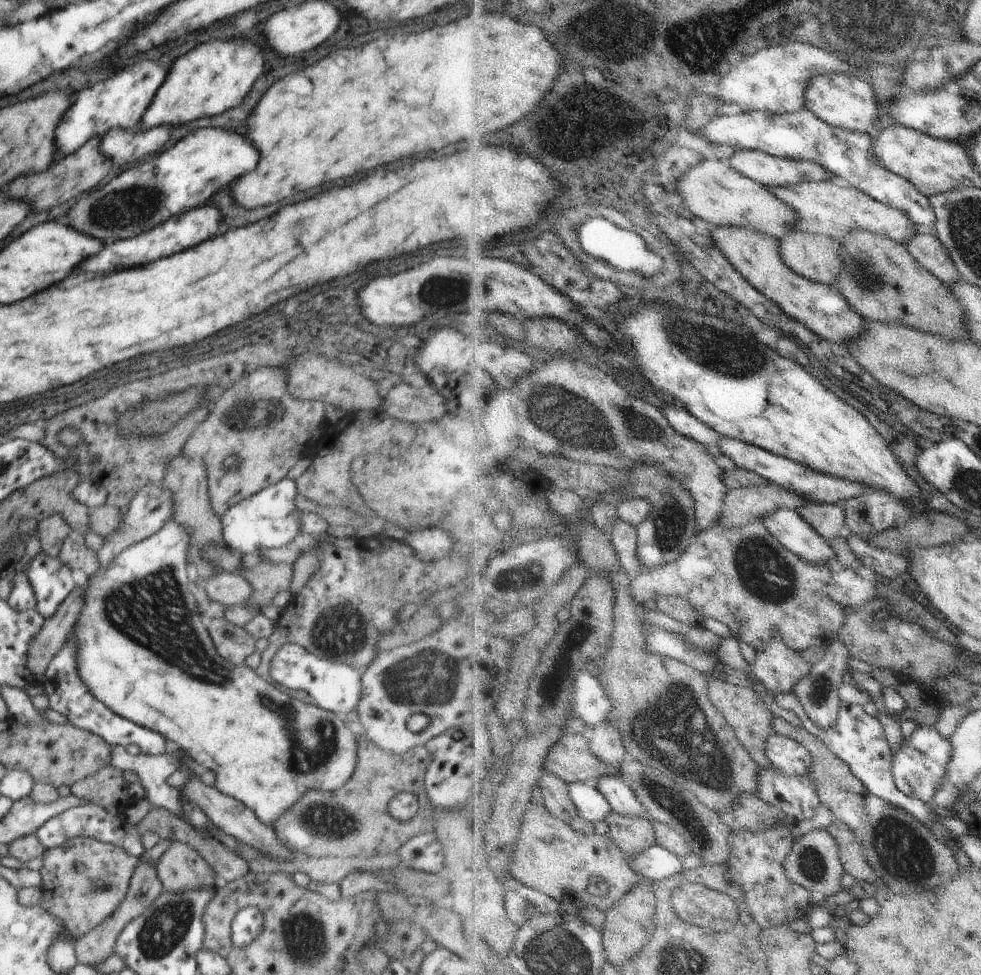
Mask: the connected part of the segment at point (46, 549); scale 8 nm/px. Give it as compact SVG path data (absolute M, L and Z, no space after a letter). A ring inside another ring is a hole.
M53 514L38 522L38 537L43 554L57 558L63 540L72 532L71 526L61 514Z

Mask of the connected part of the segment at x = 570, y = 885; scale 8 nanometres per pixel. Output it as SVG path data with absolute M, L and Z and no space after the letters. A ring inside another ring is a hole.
M533 802L524 819L520 838L517 840L517 847L511 862L511 873L518 881L541 890L560 902L572 902L578 908L601 908L609 914L640 882L639 874L630 868L625 855L626 852L611 836L599 835L597 832L593 835L578 832L570 823L557 817L546 805ZM594 876L601 876L609 884L610 890L607 896L594 896L590 892L590 884Z

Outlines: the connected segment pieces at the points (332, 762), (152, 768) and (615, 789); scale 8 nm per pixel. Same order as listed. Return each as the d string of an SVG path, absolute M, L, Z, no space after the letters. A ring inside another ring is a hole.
M170 518L158 532L125 548L106 569L100 568L100 570L89 572L89 580L84 585L86 592L83 611L78 619L78 626L75 626L74 632L72 632L72 636L79 644L77 658L79 675L89 691L112 712L137 725L160 733L171 745L186 752L200 769L213 770L216 774L214 786L222 794L243 802L251 811L256 813L262 822L271 826L282 813L285 813L285 810L288 810L299 798L302 798L307 790L314 790L314 786L308 786L310 782L316 782L318 778L326 778L326 780L344 778L342 786L346 786L358 764L358 736L346 727L345 719L335 712L324 710L316 704L291 698L258 676L255 670L245 664L232 664L218 654L209 635L208 625L202 620L198 612L199 602L197 599L199 595L195 589L196 584L188 579L186 573L189 565L187 560L188 545L189 533L183 526ZM158 592L160 592L160 612L156 608L156 594Z
M110 745L110 760L109 764L114 768L118 768L121 771L132 770L138 774L141 785L145 790L145 798L152 804L159 807L167 808L171 810L176 816L179 816L183 821L186 821L181 816L181 801L179 800L180 792L178 789L172 788L168 784L169 778L174 774L174 772L179 771L183 768L185 760L179 757L176 753L166 753L164 755L132 755L124 750L122 745Z
M618 776L604 777L594 783L606 795L613 810L627 817L644 817L654 824L658 822L639 799L638 793L624 779Z

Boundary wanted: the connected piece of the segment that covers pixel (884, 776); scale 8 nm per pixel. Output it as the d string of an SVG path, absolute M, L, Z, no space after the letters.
M770 690L769 692L773 695L774 700L776 700L776 703L780 707L795 712L800 718L802 726L820 740L823 740L842 760L845 760L849 766L853 768L858 778L860 778L874 794L912 812L912 814L914 814L917 819L920 819L933 832L933 835L944 844L948 845L951 839L955 839L958 842L958 837L948 832L942 824L938 822L938 816L929 808L930 804L908 796L898 788L894 772L895 756L894 752L892 752L892 748L890 748L890 740L888 740L886 728L884 728L884 724L882 724L878 718L868 714L863 705L843 701L841 720L838 726L824 730L809 717L803 702L795 690L791 693L774 693Z

